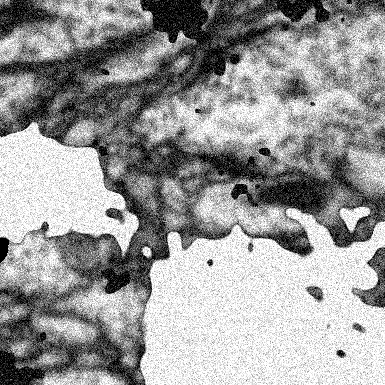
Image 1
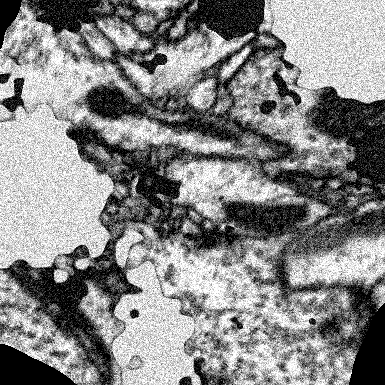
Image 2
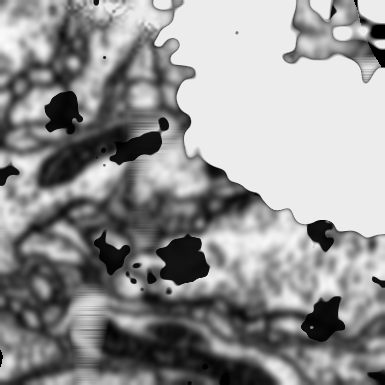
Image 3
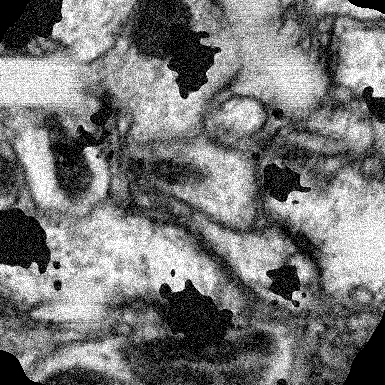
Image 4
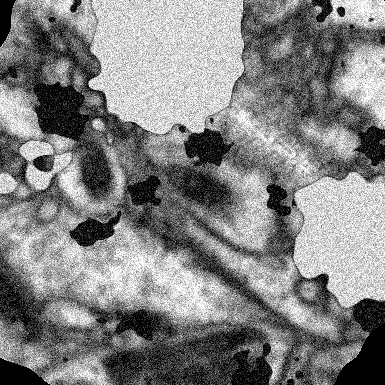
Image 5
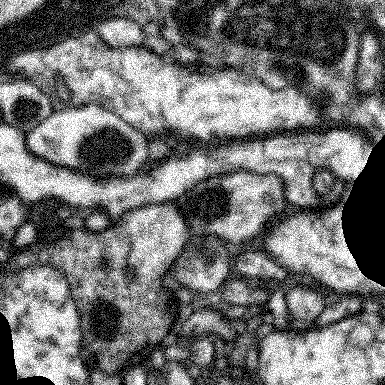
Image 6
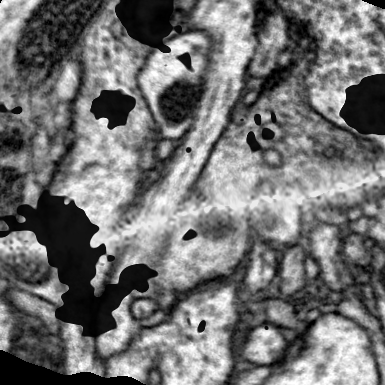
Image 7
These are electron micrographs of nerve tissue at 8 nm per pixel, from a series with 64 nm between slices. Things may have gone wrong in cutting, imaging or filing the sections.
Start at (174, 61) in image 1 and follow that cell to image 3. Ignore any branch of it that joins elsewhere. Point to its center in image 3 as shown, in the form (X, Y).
(218, 321)

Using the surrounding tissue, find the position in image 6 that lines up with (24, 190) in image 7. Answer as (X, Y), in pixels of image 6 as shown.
(236, 49)

